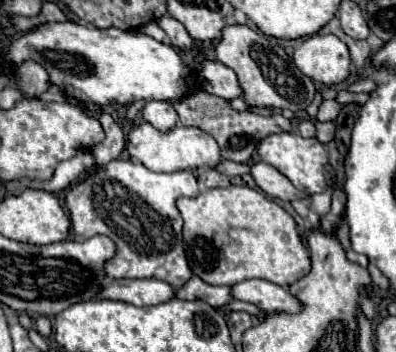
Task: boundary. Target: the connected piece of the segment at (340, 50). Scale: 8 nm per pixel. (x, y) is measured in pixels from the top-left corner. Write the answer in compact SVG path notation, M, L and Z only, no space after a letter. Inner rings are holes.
M311 35L293 51L297 69L323 85L337 85L349 77L351 57L347 45L335 35Z

